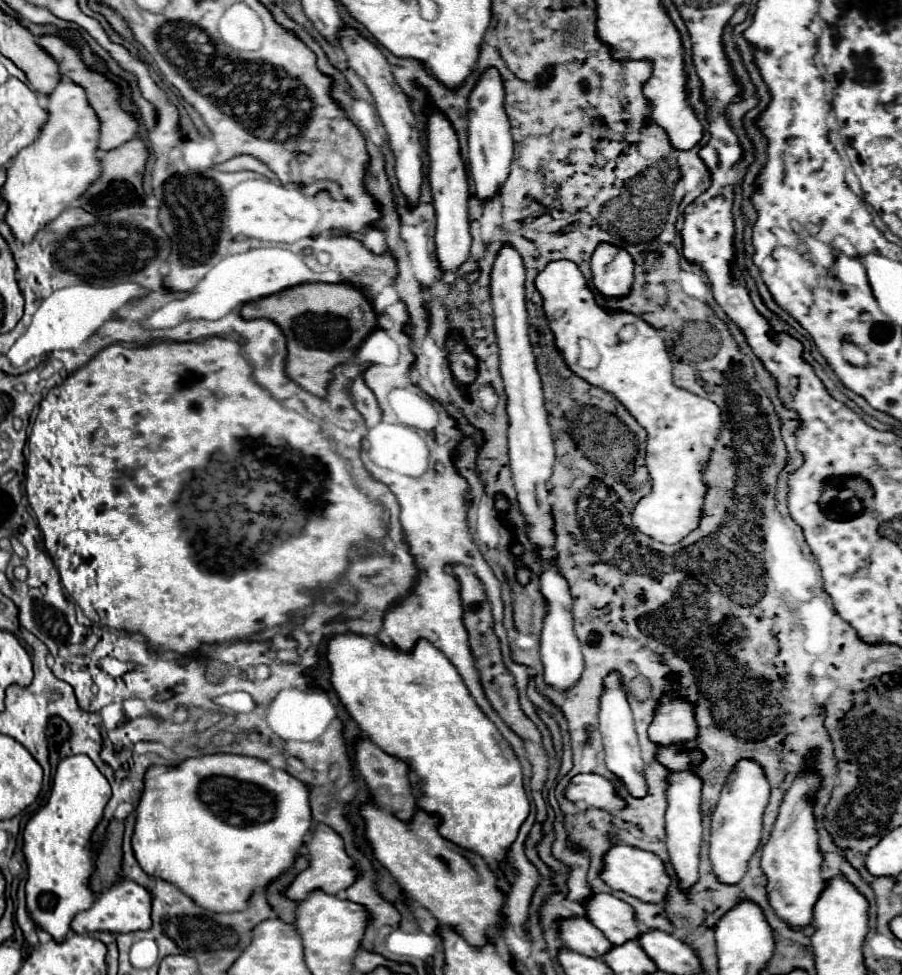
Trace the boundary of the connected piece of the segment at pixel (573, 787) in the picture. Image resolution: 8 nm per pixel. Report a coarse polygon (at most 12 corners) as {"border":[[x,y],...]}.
{"border":[[578,774],[566,798],[620,812],[626,802],[598,774]]}

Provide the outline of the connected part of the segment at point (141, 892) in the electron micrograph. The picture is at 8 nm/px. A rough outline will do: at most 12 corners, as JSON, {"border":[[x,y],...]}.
{"border":[[132,880],[72,920],[78,934],[152,926],[152,894]]}

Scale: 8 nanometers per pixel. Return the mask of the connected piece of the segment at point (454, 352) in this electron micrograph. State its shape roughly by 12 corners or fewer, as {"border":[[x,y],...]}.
{"border":[[454,338],[446,342],[450,368],[460,384],[476,378],[476,358]]}

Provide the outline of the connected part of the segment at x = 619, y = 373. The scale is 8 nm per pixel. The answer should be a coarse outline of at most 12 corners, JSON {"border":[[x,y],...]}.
{"border":[[580,268],[536,278],[556,348],[648,432],[650,538],[700,526],[722,410],[672,382],[660,330],[596,304]]}

